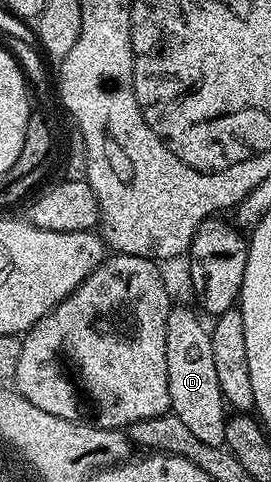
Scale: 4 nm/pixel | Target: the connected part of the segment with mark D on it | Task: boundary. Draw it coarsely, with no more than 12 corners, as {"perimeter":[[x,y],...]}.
{"perimeter":[[189,308],[166,320],[172,414],[222,446],[229,415],[210,330]]}

